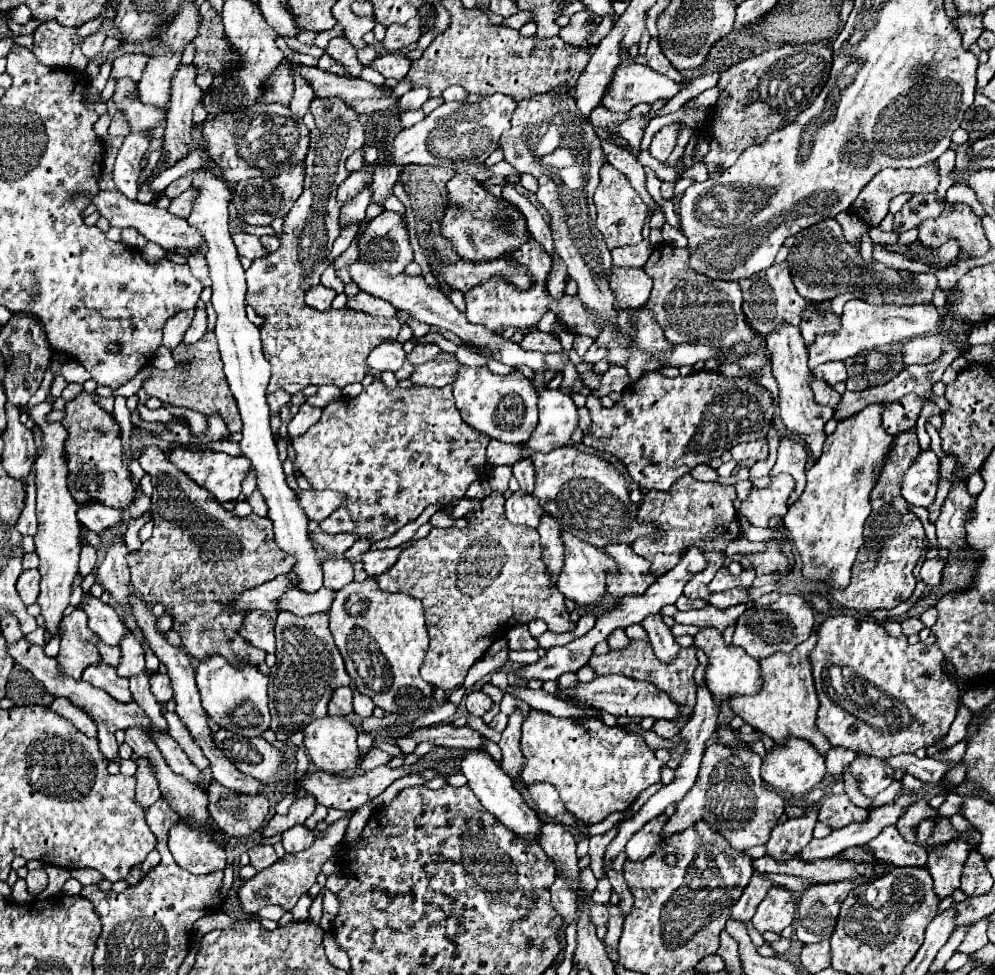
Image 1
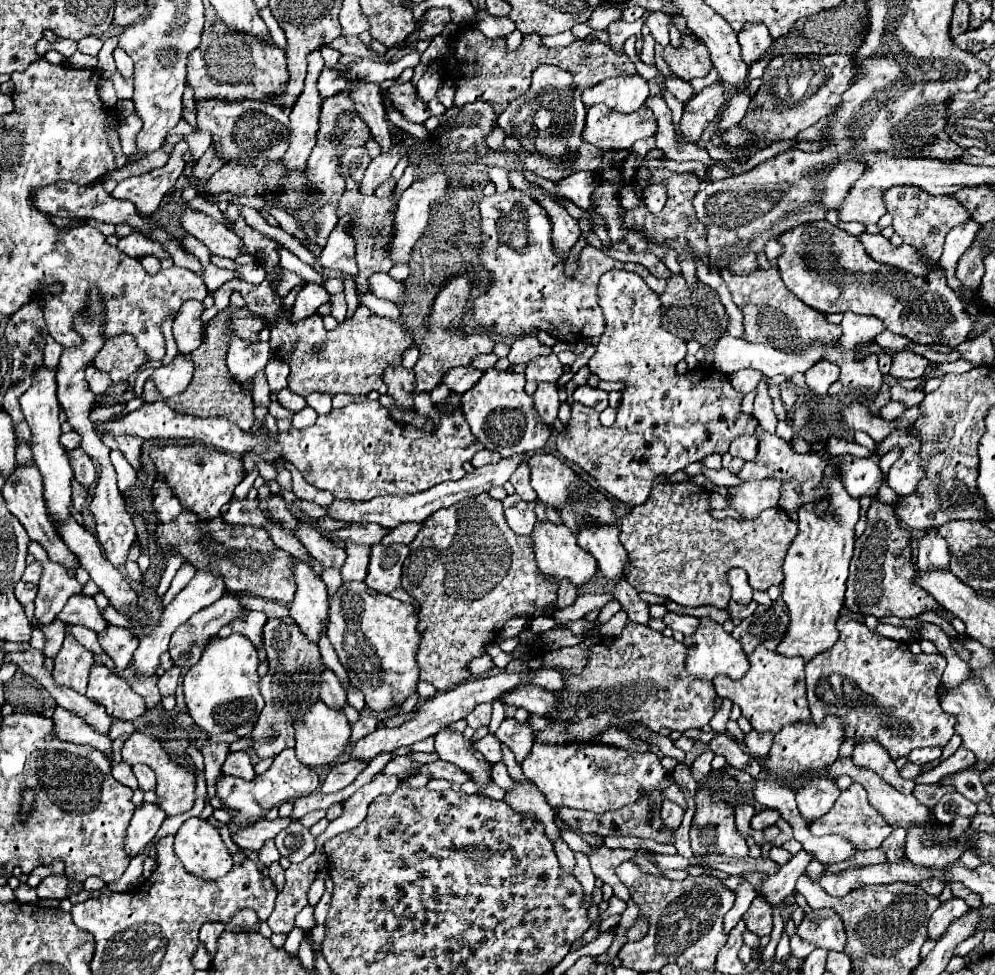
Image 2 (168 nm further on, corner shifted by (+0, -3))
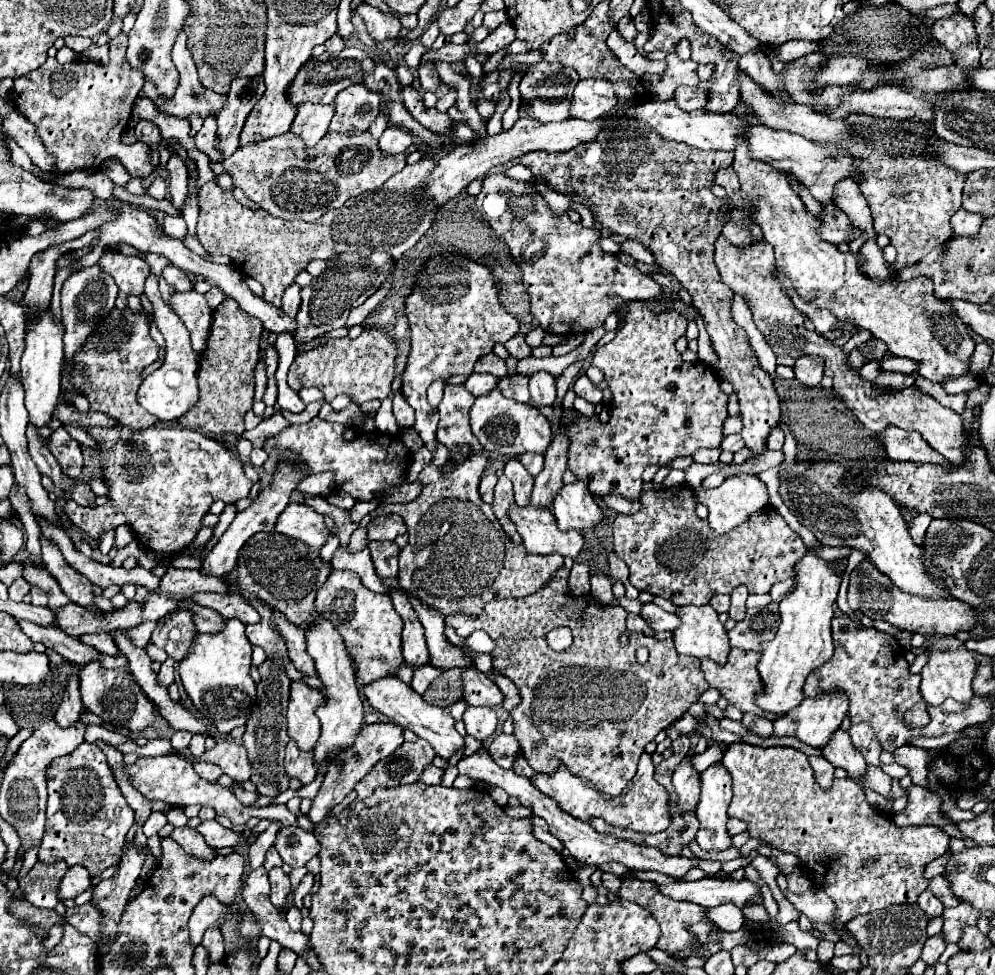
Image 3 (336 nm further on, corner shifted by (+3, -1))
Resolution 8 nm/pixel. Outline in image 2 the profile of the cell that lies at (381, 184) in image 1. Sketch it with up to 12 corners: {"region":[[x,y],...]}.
{"region":[[351,82],[351,100],[387,150],[391,144],[377,84]]}

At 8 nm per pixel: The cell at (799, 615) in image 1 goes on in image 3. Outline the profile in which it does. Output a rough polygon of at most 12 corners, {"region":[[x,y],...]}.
{"region":[[778,602],[728,630],[730,646],[760,652],[780,626]]}

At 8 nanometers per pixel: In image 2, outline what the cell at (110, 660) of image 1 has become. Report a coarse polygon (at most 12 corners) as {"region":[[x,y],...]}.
{"region":[[65,626],[65,632],[93,654],[103,648],[97,642],[97,634],[85,626]]}

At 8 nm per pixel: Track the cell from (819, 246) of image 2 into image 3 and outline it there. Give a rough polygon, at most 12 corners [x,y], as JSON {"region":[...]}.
{"region":[[736,148],[776,268],[932,382],[968,372],[972,328],[932,280],[872,280],[820,238],[784,174]]}

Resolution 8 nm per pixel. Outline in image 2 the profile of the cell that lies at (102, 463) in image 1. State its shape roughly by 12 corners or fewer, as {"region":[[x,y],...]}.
{"region":[[83,448],[67,454],[71,458],[73,476],[83,486],[97,480],[93,460]]}

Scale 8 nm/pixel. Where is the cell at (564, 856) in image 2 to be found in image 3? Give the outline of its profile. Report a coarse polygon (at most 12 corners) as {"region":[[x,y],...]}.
{"region":[[540,818],[534,820],[536,838],[546,842],[558,854],[562,854],[564,844],[548,830],[548,824]]}

